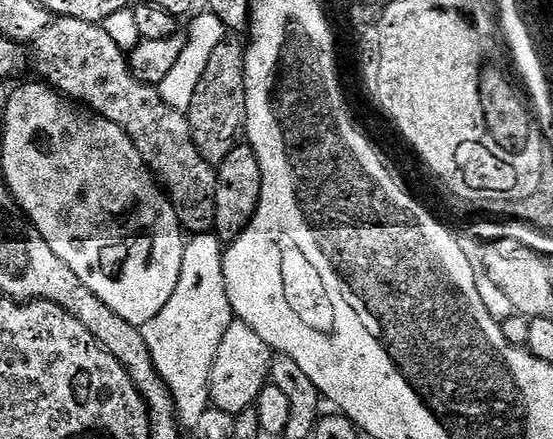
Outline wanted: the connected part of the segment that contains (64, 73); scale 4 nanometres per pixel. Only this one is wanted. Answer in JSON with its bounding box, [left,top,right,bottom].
[31,16,217,234]

